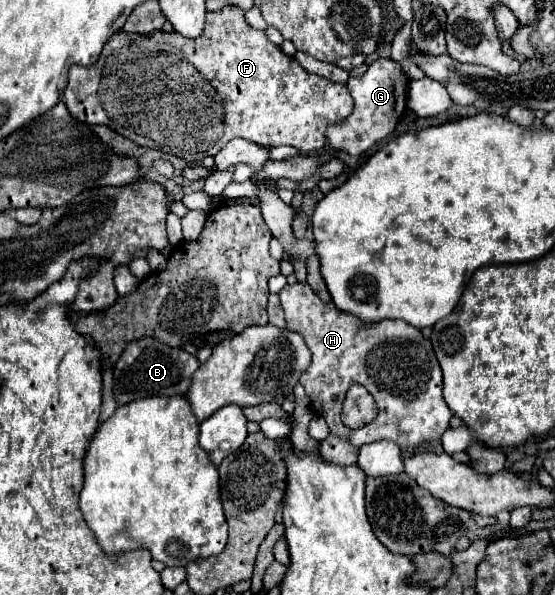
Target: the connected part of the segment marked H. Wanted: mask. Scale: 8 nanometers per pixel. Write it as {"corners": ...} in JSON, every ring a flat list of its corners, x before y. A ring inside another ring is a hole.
{"corners":[[309,283,285,285,279,299,287,329,303,335,311,349,311,363,301,373,299,383,311,397,313,411,327,421,331,433,351,439,357,447,391,439,401,449,415,449,423,441,441,439,443,431,449,429,453,413,443,401,443,377,431,341,417,327,391,319,367,325,357,315,341,311,333,301,321,301],[353,383,365,385,373,393,379,409,375,421,357,431,345,429,339,419,345,393]]}

